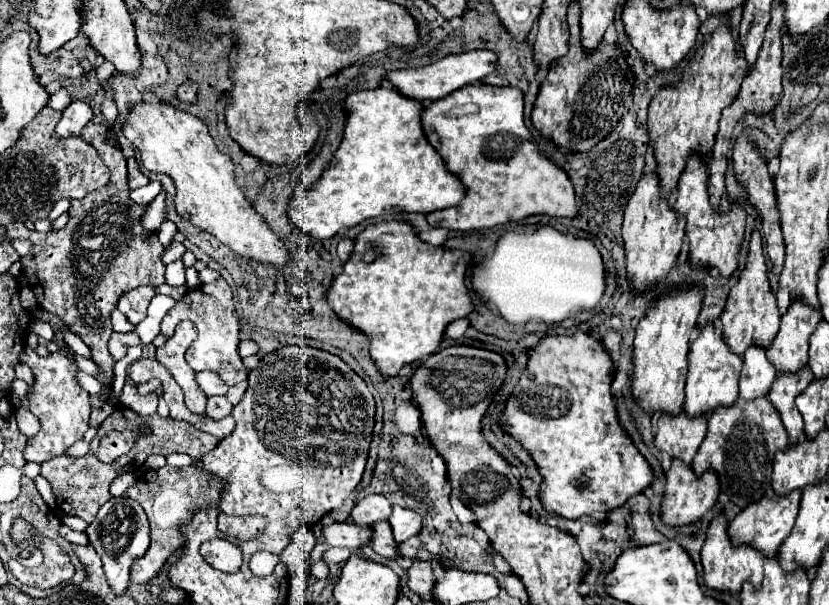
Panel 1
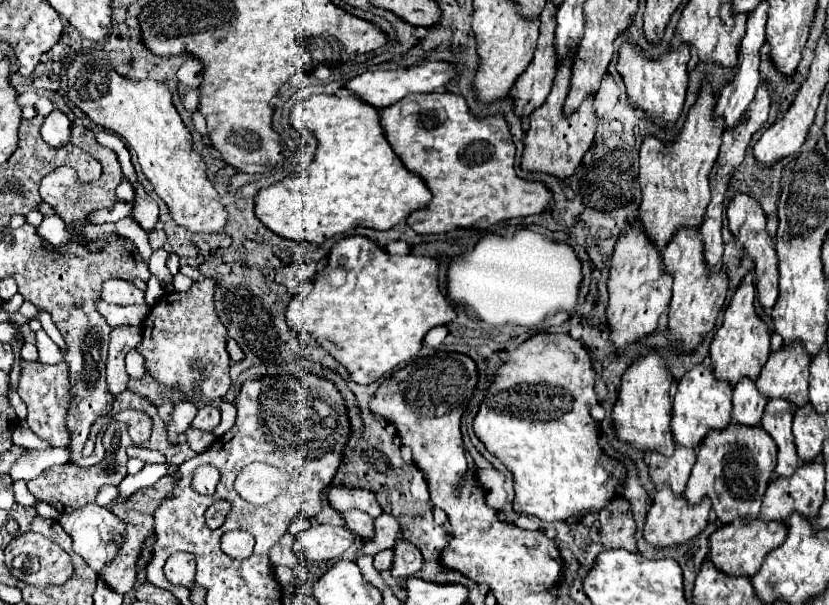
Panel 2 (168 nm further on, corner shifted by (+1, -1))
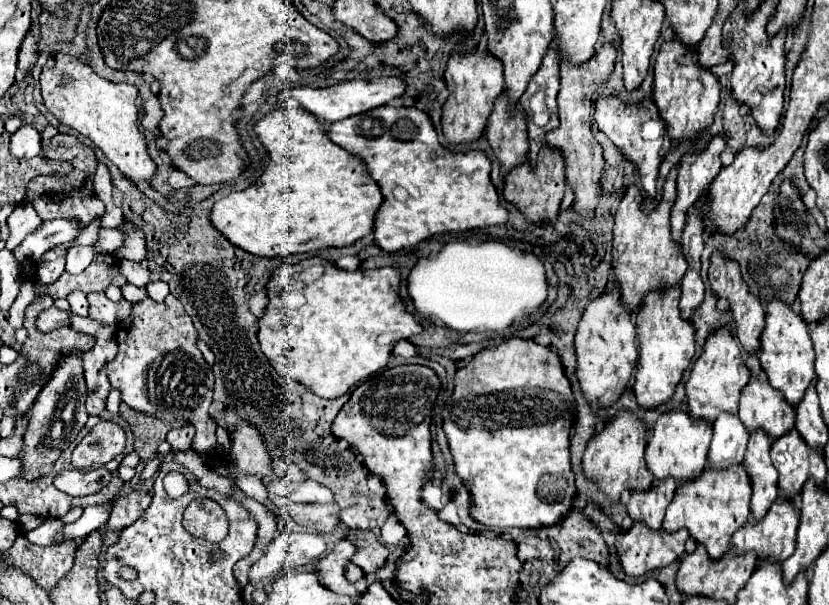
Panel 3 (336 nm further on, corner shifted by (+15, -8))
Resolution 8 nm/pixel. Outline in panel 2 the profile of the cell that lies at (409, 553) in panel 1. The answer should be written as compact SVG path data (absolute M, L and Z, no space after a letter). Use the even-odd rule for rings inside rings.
M386 549L378 555L374 555L374 567L376 571L386 571L392 567L392 559L394 559L394 551L392 549Z

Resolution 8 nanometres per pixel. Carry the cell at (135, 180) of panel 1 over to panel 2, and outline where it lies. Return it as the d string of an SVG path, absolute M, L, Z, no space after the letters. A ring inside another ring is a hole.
M126 179L116 187L116 199L122 201L122 203L132 203L134 201L134 187Z

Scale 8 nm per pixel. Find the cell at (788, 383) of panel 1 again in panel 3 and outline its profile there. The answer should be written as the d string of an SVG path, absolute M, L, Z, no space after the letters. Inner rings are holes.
M762 428L750 434L744 466L752 478L752 518L760 518L778 498L778 470L770 462L770 446L772 438Z

